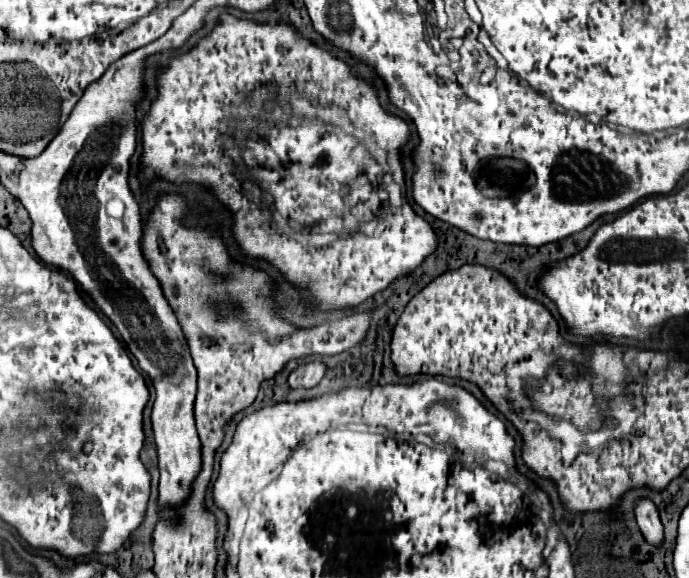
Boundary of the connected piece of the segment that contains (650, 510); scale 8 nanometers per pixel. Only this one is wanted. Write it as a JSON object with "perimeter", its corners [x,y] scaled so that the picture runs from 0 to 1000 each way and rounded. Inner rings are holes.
{"perimeter":[[[929,862],[920,869],[920,893],[923,893],[926,913],[935,924],[935,931],[943,941],[958,941],[961,938],[961,903],[955,893],[955,875],[940,862]]]}

